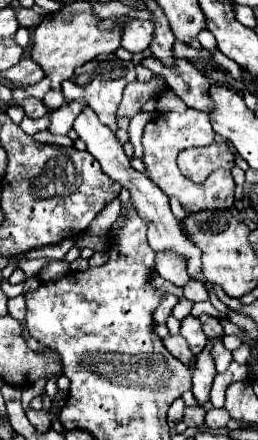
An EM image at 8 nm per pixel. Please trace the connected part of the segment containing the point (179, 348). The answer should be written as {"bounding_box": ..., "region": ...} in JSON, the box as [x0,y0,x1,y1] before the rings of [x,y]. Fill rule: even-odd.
{"bounding_box":[162,334,194,366],"region":[[[168,334],[162,342],[164,342],[166,350],[168,350],[172,356],[176,356],[176,358],[178,358],[178,360],[182,360],[186,366],[190,366],[190,362],[192,362],[194,354],[190,352],[190,348],[186,346],[186,340],[184,340],[180,334],[176,334],[176,336]]]}

